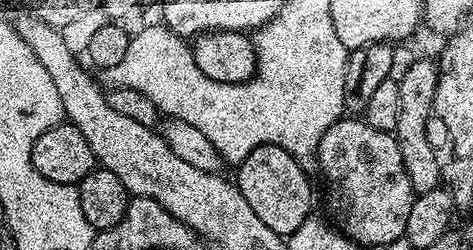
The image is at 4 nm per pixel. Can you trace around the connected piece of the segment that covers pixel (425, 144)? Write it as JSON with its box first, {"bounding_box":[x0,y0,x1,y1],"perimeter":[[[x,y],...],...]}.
{"bounding_box":[394,58,442,194],"perimeter":[[[420,58],[404,75],[398,78],[400,84],[400,95],[402,96],[402,112],[398,114],[398,124],[394,131],[396,143],[402,152],[402,164],[406,168],[406,176],[410,176],[410,184],[416,194],[425,194],[431,190],[437,189],[442,182],[442,162],[436,159],[436,150],[432,147],[432,142],[428,139],[428,117],[431,119],[434,114],[436,104],[436,89],[440,83],[442,70],[439,65],[436,66],[428,58]]]}

